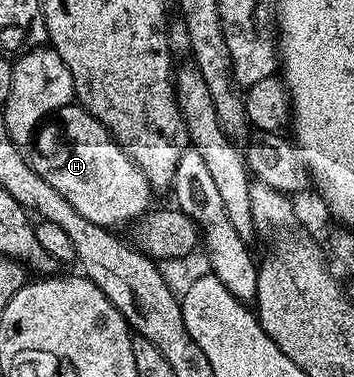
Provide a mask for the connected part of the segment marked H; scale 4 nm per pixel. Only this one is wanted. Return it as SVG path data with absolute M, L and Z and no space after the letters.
M81 105L62 107L53 117L47 118L32 140L33 147L34 156L31 154L28 162L34 172L44 177L44 181L48 181L48 185L52 185L52 189L56 189L56 193L60 193L80 217L88 217L88 221L101 227L122 229L118 227L133 224L151 210L152 188L142 170L130 160L128 153L124 153L107 127L99 119L92 118Z

